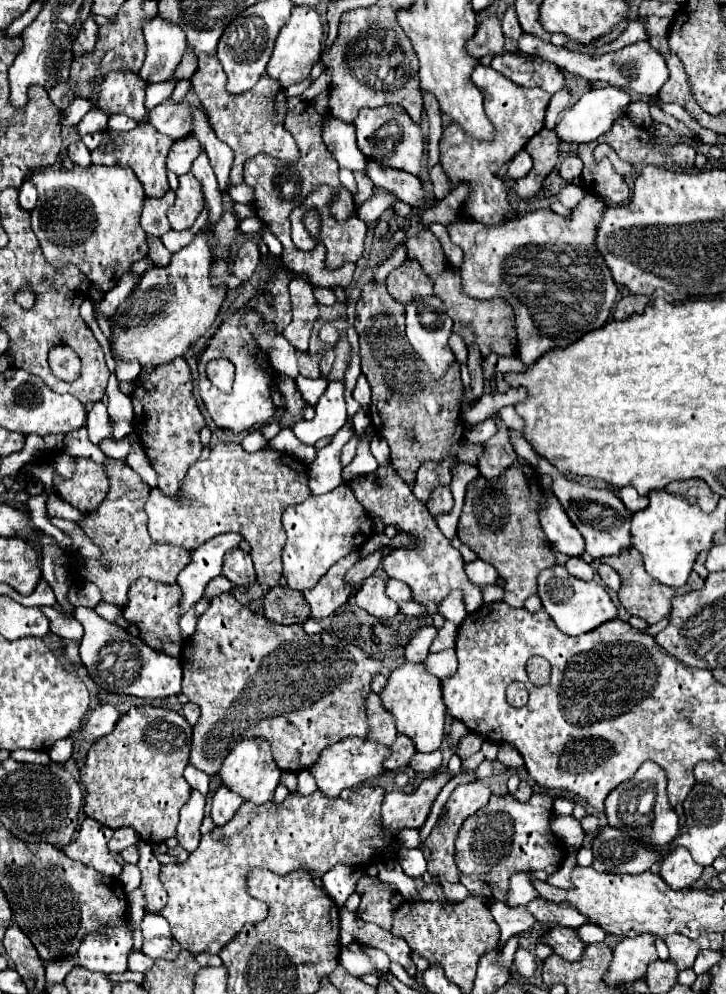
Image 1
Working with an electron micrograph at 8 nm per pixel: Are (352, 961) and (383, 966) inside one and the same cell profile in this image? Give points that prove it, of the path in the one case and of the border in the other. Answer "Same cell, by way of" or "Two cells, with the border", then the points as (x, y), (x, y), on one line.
Two cells, with the border (364, 949), (366, 955), (369, 955), (370, 959), (374, 962), (374, 967), (377, 967), (379, 975)

